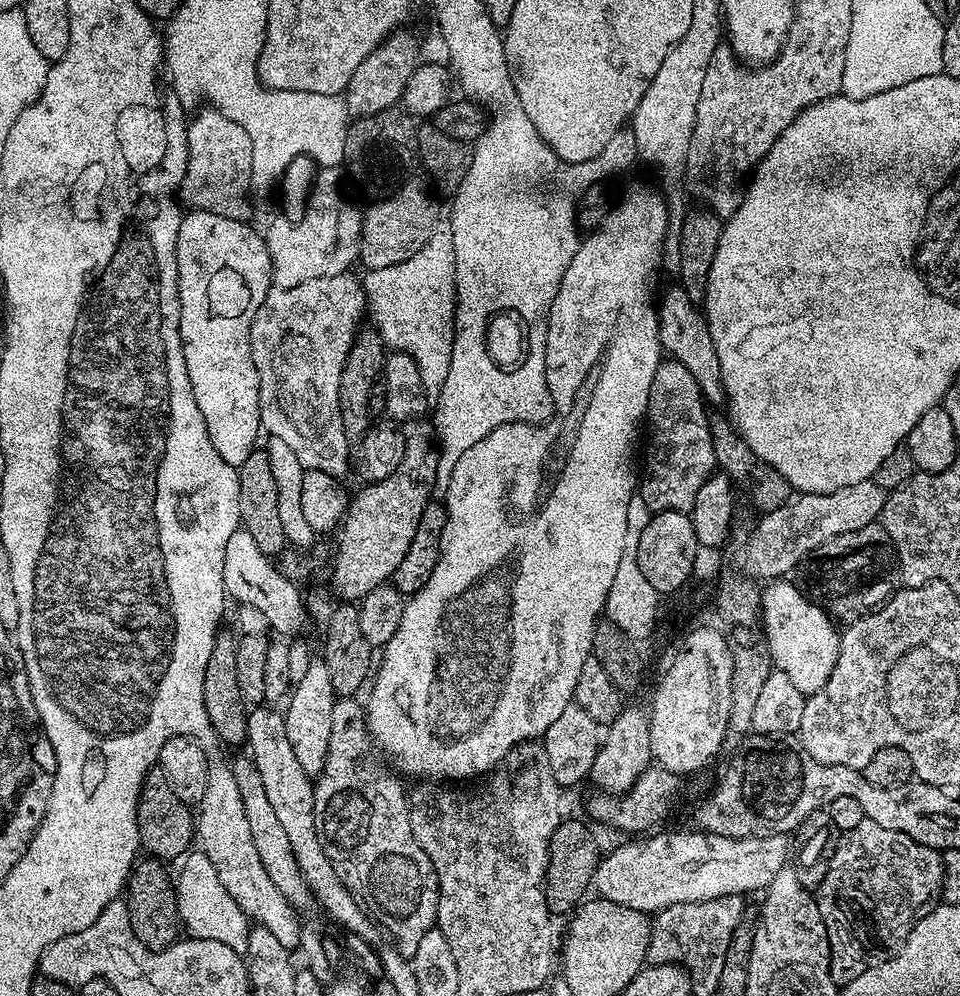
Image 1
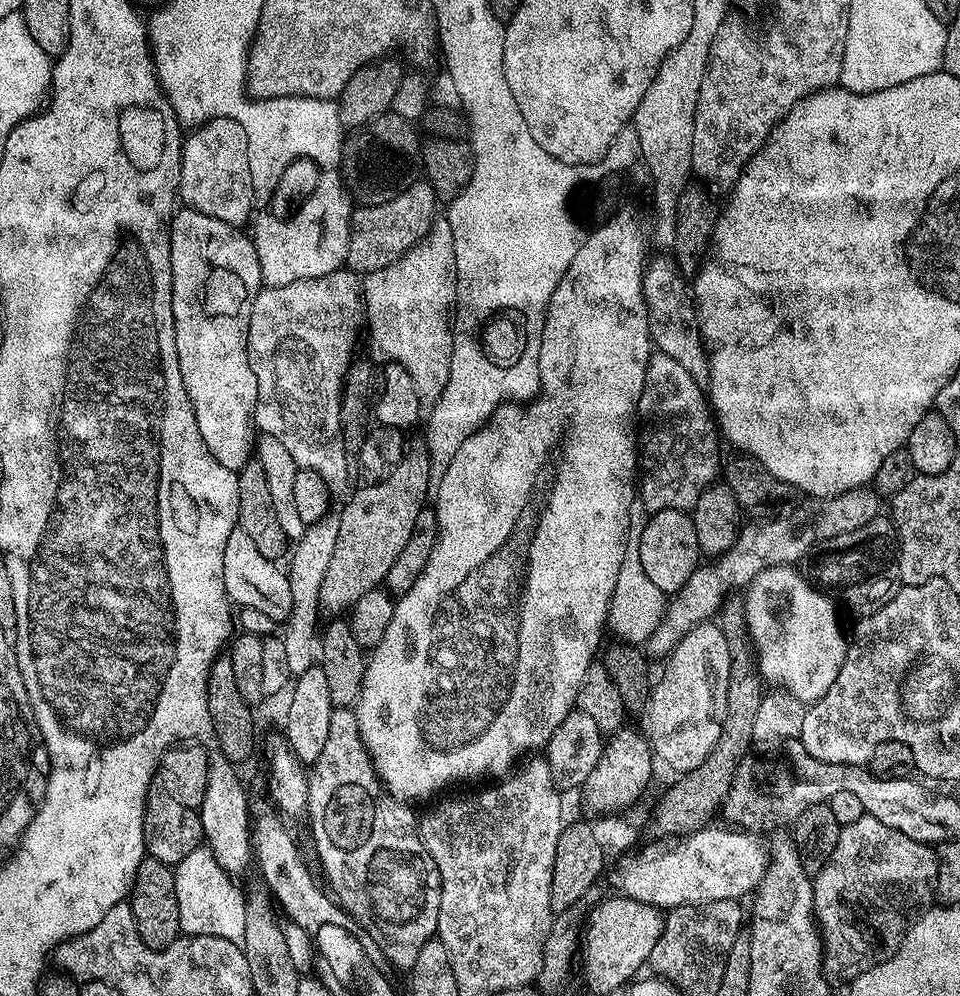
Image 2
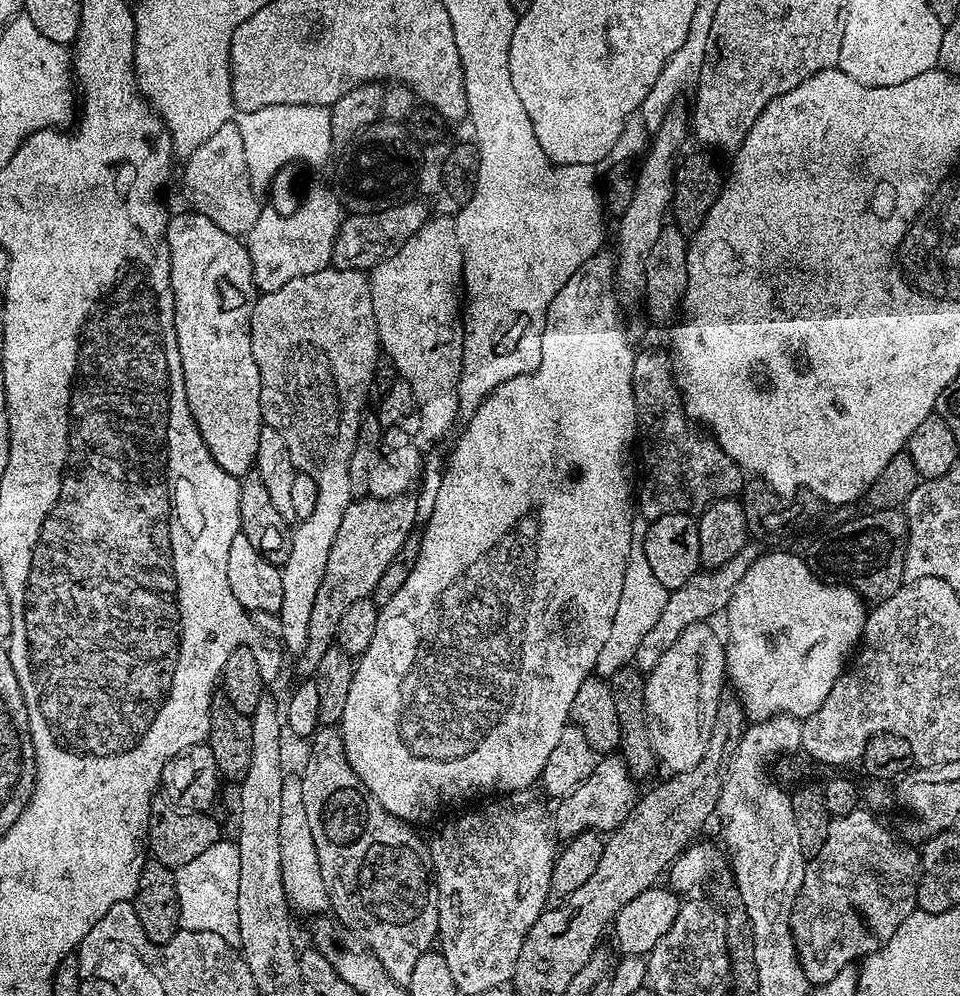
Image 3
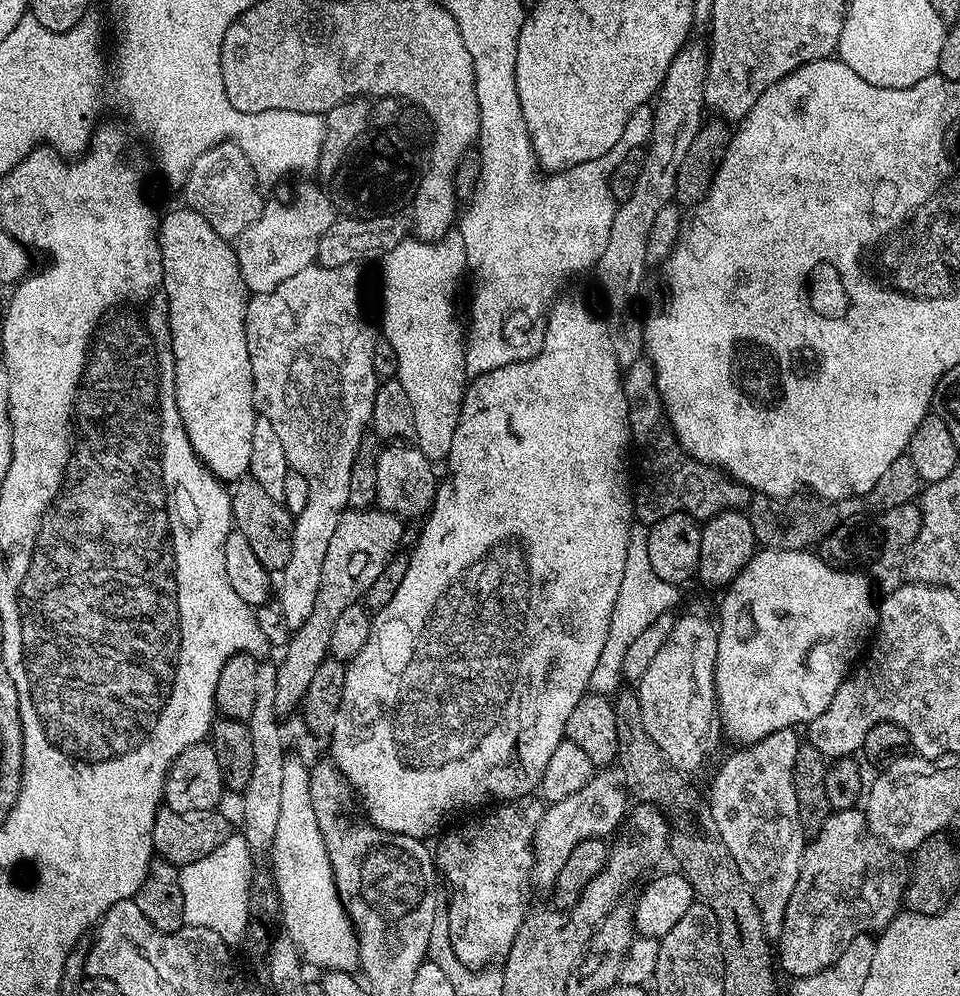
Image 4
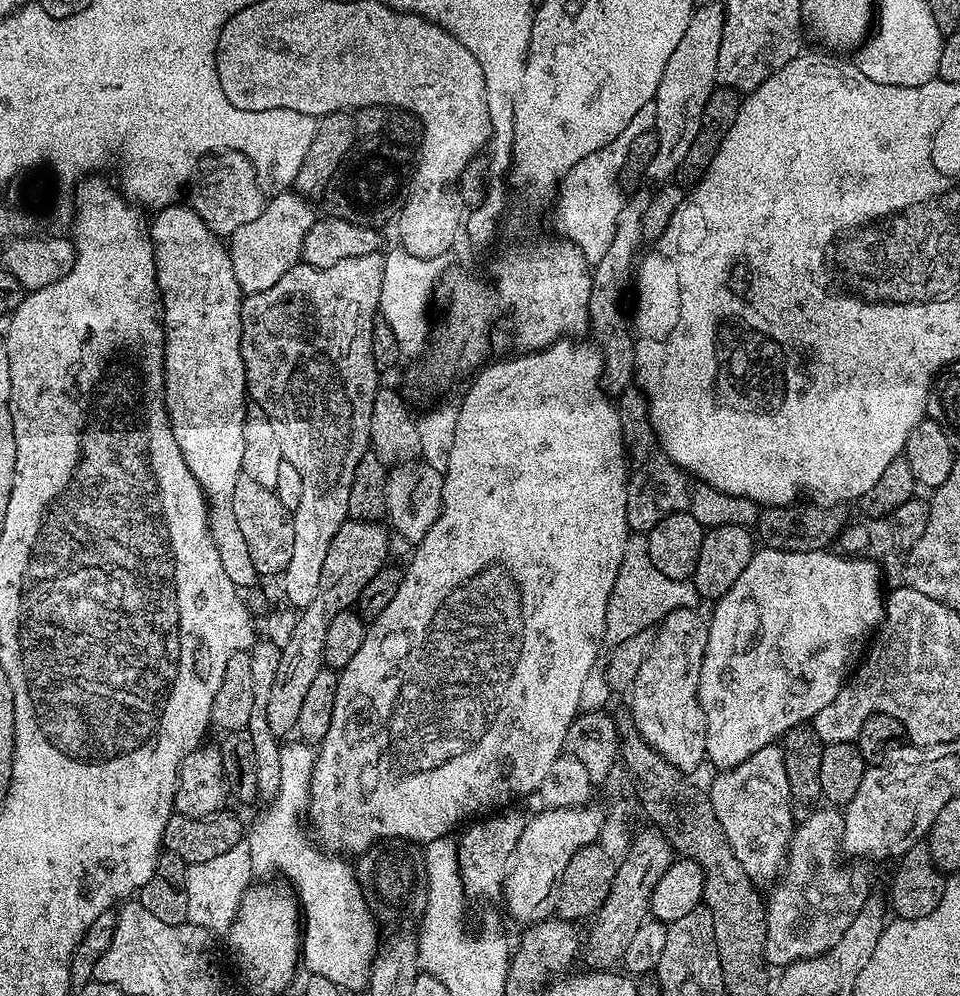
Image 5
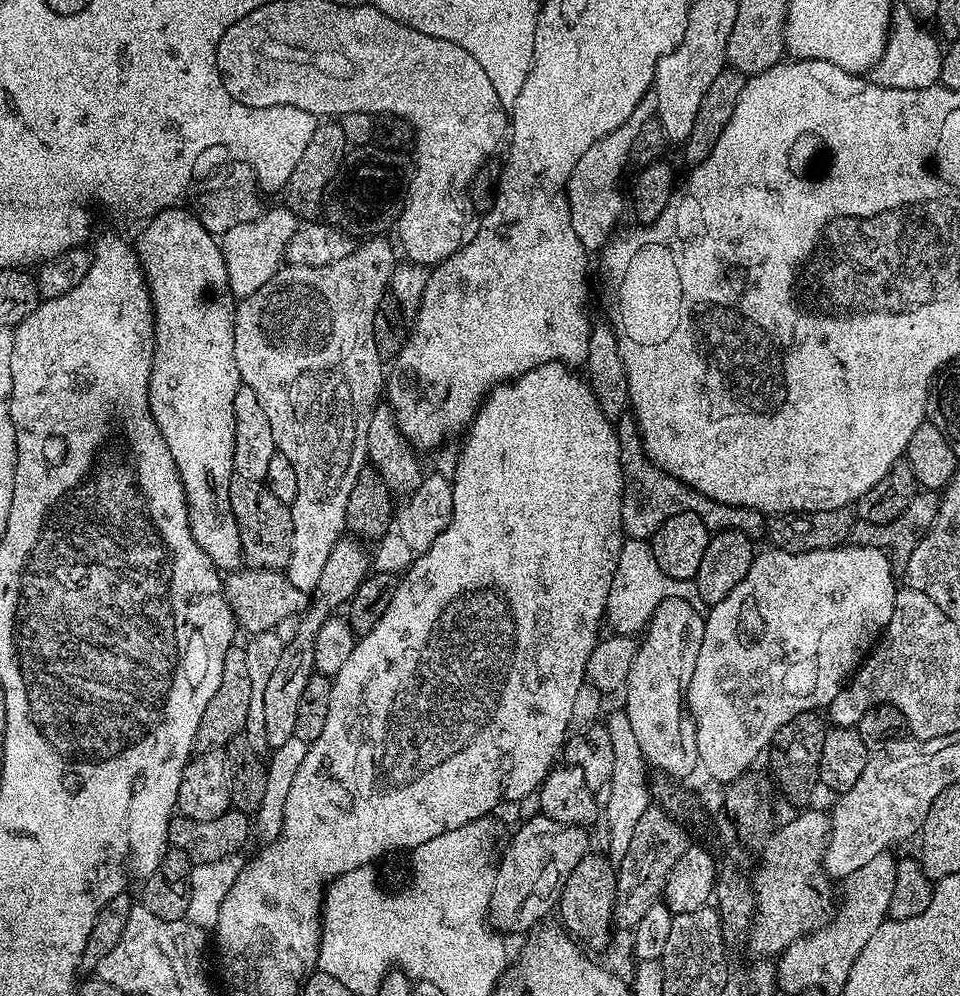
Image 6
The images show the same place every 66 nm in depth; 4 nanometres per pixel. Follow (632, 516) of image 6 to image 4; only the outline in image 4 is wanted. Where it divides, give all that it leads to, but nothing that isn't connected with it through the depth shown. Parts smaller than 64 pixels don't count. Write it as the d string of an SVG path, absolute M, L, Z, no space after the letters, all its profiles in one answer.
M641 358L623 373L624 393L626 394L626 406L628 407L628 431L634 452L640 455L640 485L634 488L634 516L641 524L649 526L656 524L662 518L666 518L675 512L684 512L693 516L697 522L708 520L723 512L742 512L747 509L754 495L752 489L738 482L728 475L722 468L713 468L710 464L689 456L679 444L676 443L676 435L673 434L668 418L664 415L664 404L656 389L656 375L652 361Z

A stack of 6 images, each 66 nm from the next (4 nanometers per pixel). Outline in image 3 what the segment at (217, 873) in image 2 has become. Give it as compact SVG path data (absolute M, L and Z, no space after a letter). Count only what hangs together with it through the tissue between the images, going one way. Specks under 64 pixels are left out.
M222 838L191 862L175 869L179 898L180 928L188 932L218 934L234 945L239 945L238 928L239 855L235 841Z

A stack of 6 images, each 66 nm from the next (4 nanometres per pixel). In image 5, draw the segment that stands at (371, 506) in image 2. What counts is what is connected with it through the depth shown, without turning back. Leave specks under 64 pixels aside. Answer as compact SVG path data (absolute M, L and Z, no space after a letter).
M352 519L345 520L338 534L334 534L334 542L330 542L330 550L326 550L322 574L318 577L318 594L314 594L314 598L307 606L299 609L296 625L290 634L290 642L286 642L286 646L280 650L278 678L274 678L274 686L270 686L270 698L266 698L266 722L270 722L270 730L277 738L295 733L298 713L310 687L310 681L320 673L321 668L325 667L324 643L326 633L330 630L330 622L334 622L334 618L338 618L340 612L349 611L359 601L362 590L366 590L366 582L370 582L370 578L374 578L374 574L378 574L378 570L385 567L387 560L384 559L388 556L388 536L390 537L389 529L383 523L375 520Z

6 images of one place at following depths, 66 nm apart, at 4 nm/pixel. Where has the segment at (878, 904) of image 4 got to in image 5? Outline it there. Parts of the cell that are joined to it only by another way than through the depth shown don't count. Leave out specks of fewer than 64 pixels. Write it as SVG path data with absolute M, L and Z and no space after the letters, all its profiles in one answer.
M836 806L817 807L809 811L804 825L797 827L788 843L788 859L782 872L782 883L766 900L768 929L764 943L764 959L783 970L790 964L822 956L850 930L860 909L868 903L868 880L860 876L856 884L852 872L840 865L844 818Z

